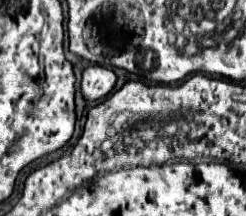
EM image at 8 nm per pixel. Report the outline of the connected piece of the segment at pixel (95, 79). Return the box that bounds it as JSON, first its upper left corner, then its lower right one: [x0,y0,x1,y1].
[82,64,116,100]

